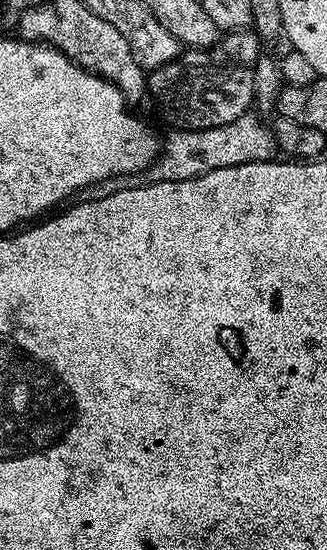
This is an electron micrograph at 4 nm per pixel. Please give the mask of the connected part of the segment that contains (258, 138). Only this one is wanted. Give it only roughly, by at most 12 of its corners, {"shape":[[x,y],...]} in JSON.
{"shape":[[249,113],[173,130],[146,175],[186,181],[277,154],[273,128]]}

